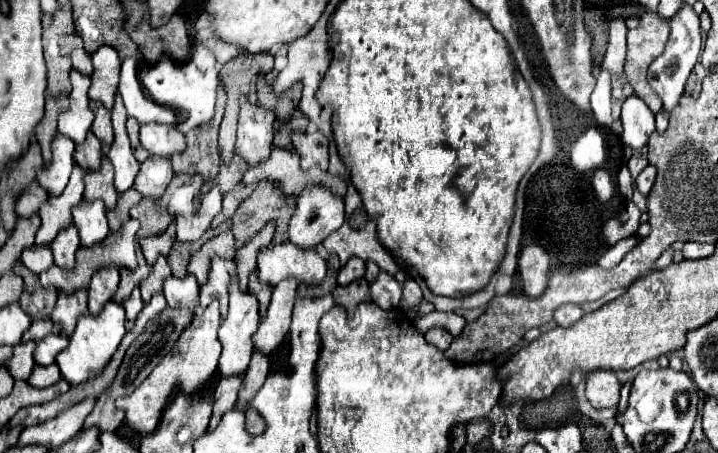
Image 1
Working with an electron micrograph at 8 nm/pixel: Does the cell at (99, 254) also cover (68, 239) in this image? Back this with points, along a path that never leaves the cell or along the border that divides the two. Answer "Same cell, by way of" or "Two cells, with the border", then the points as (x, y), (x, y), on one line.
Two cells, with the border (53, 264), (65, 270), (73, 269), (74, 265), (76, 264), (76, 253), (78, 252), (78, 249), (80, 249), (81, 246)

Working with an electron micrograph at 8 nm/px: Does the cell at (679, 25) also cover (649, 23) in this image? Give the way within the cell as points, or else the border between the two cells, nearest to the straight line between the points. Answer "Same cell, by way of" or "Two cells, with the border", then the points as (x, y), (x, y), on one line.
Two cells, with the border (663, 104), (662, 100), (656, 95), (656, 92), (650, 87), (647, 80), (647, 72), (650, 65), (662, 55), (668, 42), (670, 28), (667, 20)

